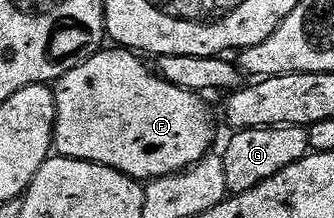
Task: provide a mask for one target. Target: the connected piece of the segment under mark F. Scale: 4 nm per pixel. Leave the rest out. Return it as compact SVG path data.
M121 47L109 48L103 48L84 63L72 67L72 71L53 86L56 103L53 152L59 157L107 165L139 183L190 169L197 161L202 161L214 145L214 117L206 106L207 98L184 87L176 87L176 83L168 83L168 79L161 77L151 66L149 69L137 52Z

